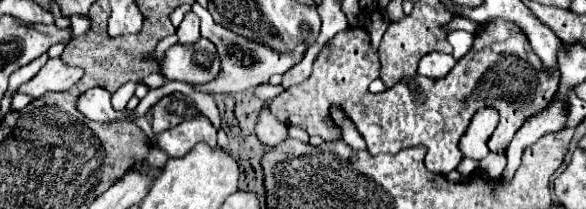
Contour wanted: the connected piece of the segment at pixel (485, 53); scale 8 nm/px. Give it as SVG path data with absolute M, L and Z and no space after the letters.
M503 18L491 20L487 24L479 24L471 50L451 68L451 72L447 76L433 80L433 78L417 74L415 80L413 80L415 82L415 96L413 96L413 90L409 86L409 80L401 80L399 84L395 84L395 88L389 88L381 94L371 94L369 84L379 77L380 65L378 54L370 47L370 34L367 34L363 27L349 27L335 35L329 52L321 52L315 58L313 74L309 76L309 80L305 80L303 84L287 88L277 98L267 100L263 104L263 108L269 110L281 124L297 126L297 128L305 130L309 136L317 134L325 142L331 142L331 140L341 140L343 138L343 130L335 122L331 122L331 124L325 122L331 116L331 108L339 106L343 110L343 114L357 126L357 130L365 138L367 148L371 150L373 156L377 156L377 154L397 154L397 152L401 152L405 148L411 148L411 146L425 146L427 148L427 156L425 156L427 170L431 170L433 174L447 174L443 170L451 170L459 164L459 160L463 160L463 152L459 150L459 140L461 140L463 132L467 130L467 126L471 122L471 116L479 108L495 106L499 110L501 120L499 120L499 126L497 126L495 134L489 138L489 150L491 152L503 152L509 146L515 132L521 128L521 124L529 116L539 112L547 102L553 100L553 96L557 92L557 86L559 86L559 74L553 74L553 78L551 78L545 70L541 70L543 68L541 60L533 52L525 32L519 26L515 26L513 22L507 22Z

